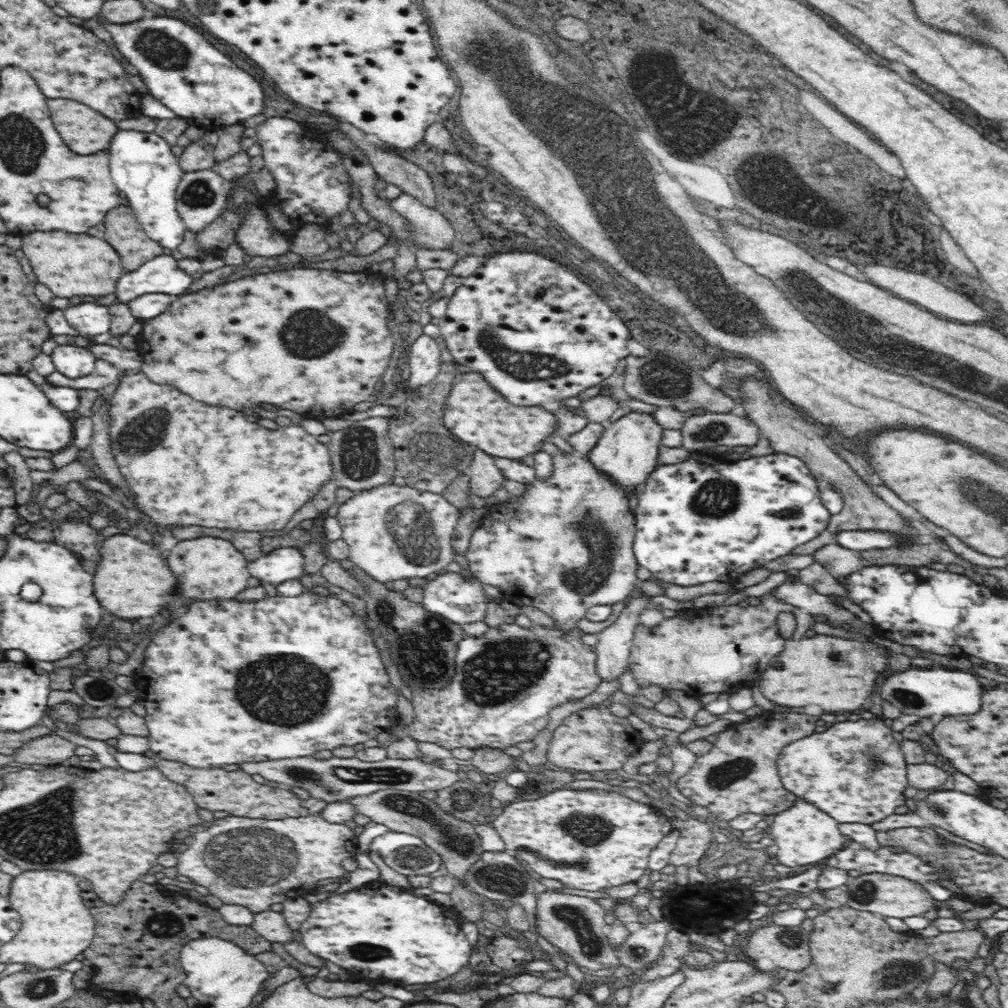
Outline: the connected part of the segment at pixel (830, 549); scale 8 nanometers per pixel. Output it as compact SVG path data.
M835 542L812 554L816 561L828 569L840 584L845 583L845 578L854 571L868 565L859 551L843 548Z

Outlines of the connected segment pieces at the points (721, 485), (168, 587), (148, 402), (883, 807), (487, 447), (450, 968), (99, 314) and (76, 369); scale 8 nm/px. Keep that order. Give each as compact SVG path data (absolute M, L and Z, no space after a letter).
M789 453L737 461L722 458L714 466L691 459L674 465L658 465L646 482L634 511L633 551L639 566L650 570L660 581L678 586L696 586L714 580L728 583L817 538L828 529L831 519L830 511L820 500L817 479L802 460Z
M124 532L104 540L104 562L100 562L100 570L94 574L94 582L98 602L120 618L156 616L158 606L166 604L164 596L176 590L176 576L160 558L160 552L154 546L144 544Z
M131 372L119 380L108 410L109 414L109 438L111 439L111 451L120 468L122 477L128 483L128 490L136 492L140 500L134 500L134 504L150 516L150 520L158 526L204 526L204 528L220 528L220 530L240 530L240 532L258 532L283 530L286 522L294 516L306 502L310 502L318 490L326 482L334 481L330 451L327 445L318 442L316 436L308 434L304 428L298 426L286 426L278 430L262 428L260 424L248 422L242 412L236 410L212 410L212 406L200 406L200 402L193 400L188 394L182 394L172 385L161 385L152 382L142 372Z
M880 720L838 722L822 734L812 734L784 746L776 760L777 776L784 789L799 800L812 802L839 823L875 824L893 815L894 810L904 804L904 788L909 786L906 784L908 764L904 761L900 743L892 737L892 731L889 724Z
M459 374L444 406L443 424L457 440L476 446L489 456L518 461L530 456L558 422L546 407L516 406L508 402L481 374Z
M374 881L372 888L360 887L335 894L324 902L311 904L308 920L301 926L304 947L310 952L358 974L366 980L392 980L402 984L432 984L456 974L468 964L473 948L460 926L458 913L428 898L413 896L407 890Z
M81 302L63 310L68 324L85 336L98 336L109 332L111 314L109 307L91 302Z
M58 345L50 354L56 371L68 378L89 375L95 369L98 360L86 347L76 345Z

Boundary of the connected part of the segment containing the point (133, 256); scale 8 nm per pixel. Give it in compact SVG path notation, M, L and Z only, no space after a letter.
M120 205L110 212L112 214L108 214L108 222L104 222L104 238L106 242L112 242L120 254L126 272L139 269L152 258L162 255L162 246L146 234L132 208Z

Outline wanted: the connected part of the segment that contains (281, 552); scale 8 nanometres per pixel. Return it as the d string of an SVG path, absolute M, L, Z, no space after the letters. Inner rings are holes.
M278 548L268 558L249 561L250 574L260 581L282 584L286 580L299 579L304 572L304 557L294 548Z

